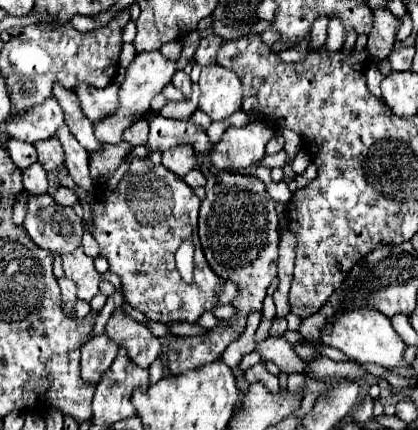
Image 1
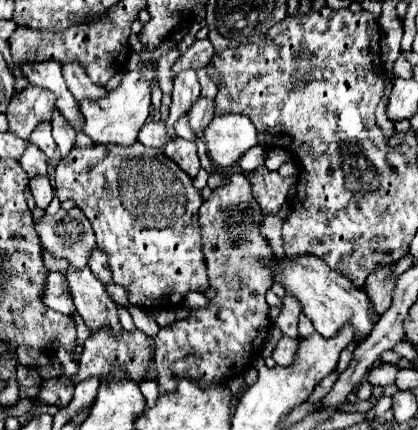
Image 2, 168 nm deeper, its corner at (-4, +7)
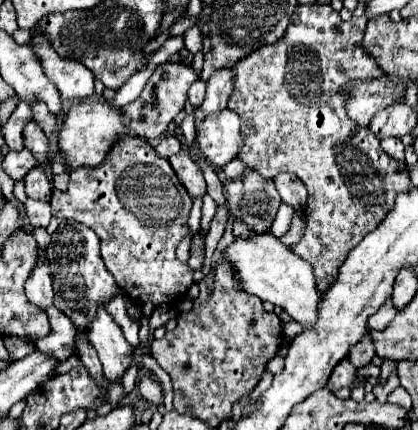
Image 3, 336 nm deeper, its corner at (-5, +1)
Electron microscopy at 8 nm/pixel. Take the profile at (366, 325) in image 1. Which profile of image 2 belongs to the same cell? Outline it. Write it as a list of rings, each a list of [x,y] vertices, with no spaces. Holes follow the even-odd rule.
[[[299,256],[295,260],[287,258],[283,268],[281,264],[275,262],[273,274],[275,278],[281,280],[285,290],[291,292],[301,302],[303,314],[309,316],[315,330],[323,338],[333,338],[343,326],[351,326],[359,336],[365,336],[373,330],[373,318],[369,312],[369,296],[361,288],[355,288],[349,278],[341,276],[339,272],[333,272],[319,258],[315,256]]]

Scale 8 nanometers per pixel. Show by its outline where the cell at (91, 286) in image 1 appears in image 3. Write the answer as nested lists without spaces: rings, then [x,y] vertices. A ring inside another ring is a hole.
[[[98,308],[98,316],[92,320],[88,330],[88,338],[98,352],[106,380],[120,382],[132,364],[132,346],[104,308]]]

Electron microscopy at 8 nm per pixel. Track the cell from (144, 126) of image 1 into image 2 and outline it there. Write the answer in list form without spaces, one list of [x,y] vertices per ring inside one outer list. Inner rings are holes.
[[[147,122],[141,130],[139,130],[139,136],[137,140],[145,146],[153,146],[153,148],[159,148],[163,144],[167,144],[167,134],[165,134],[165,126],[163,122]]]

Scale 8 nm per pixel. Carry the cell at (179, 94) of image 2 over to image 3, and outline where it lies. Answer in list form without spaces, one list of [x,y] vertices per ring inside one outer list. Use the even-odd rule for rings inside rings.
[[[198,78],[198,80],[190,86],[190,90],[188,90],[188,100],[190,100],[190,104],[192,104],[194,108],[198,108],[198,106],[202,104],[204,94],[206,94],[206,82],[202,82],[202,80]]]

